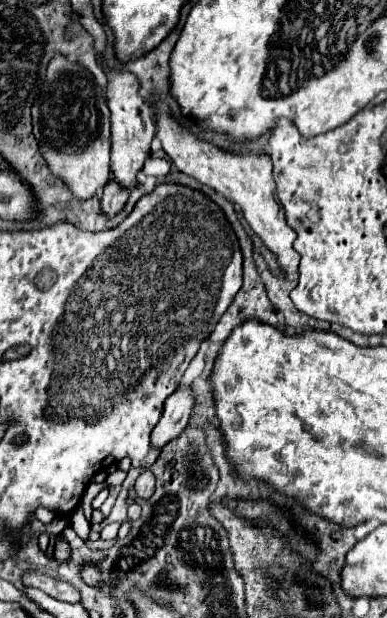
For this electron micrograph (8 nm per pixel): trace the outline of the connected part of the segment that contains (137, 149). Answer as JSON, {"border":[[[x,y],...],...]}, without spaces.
{"border":[[[106,72],[108,76],[108,106],[112,112],[112,176],[120,186],[132,190],[138,186],[138,172],[150,158],[150,142],[156,134],[152,110],[138,92],[138,80],[128,72]]]}

